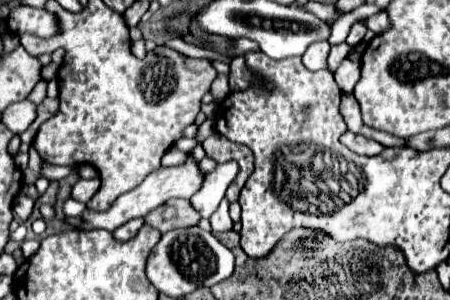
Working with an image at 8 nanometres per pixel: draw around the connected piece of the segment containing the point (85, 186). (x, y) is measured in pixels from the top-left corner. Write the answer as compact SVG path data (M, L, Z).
M94 178L94 180L78 180L76 186L72 188L72 198L74 196L88 196L88 200L98 192L100 188L100 180Z

